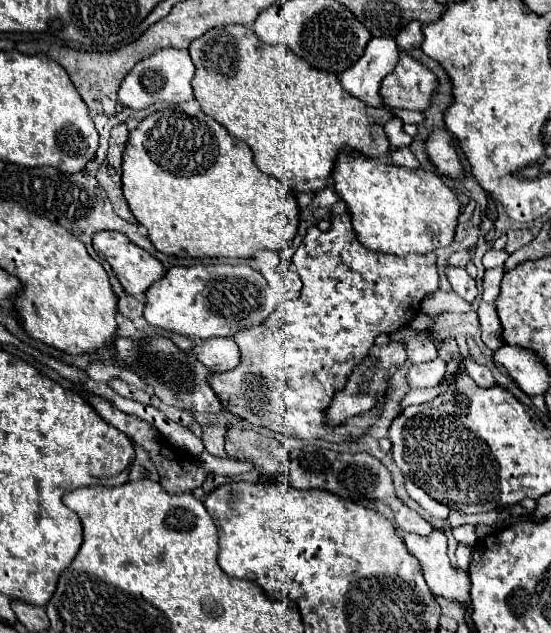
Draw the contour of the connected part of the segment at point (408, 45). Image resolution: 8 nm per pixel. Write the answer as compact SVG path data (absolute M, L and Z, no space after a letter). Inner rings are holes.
M411 21L411 23L397 35L395 41L397 41L397 45L399 45L403 51L421 47L421 41L423 41L423 35L421 35L421 23L419 23L419 21Z

